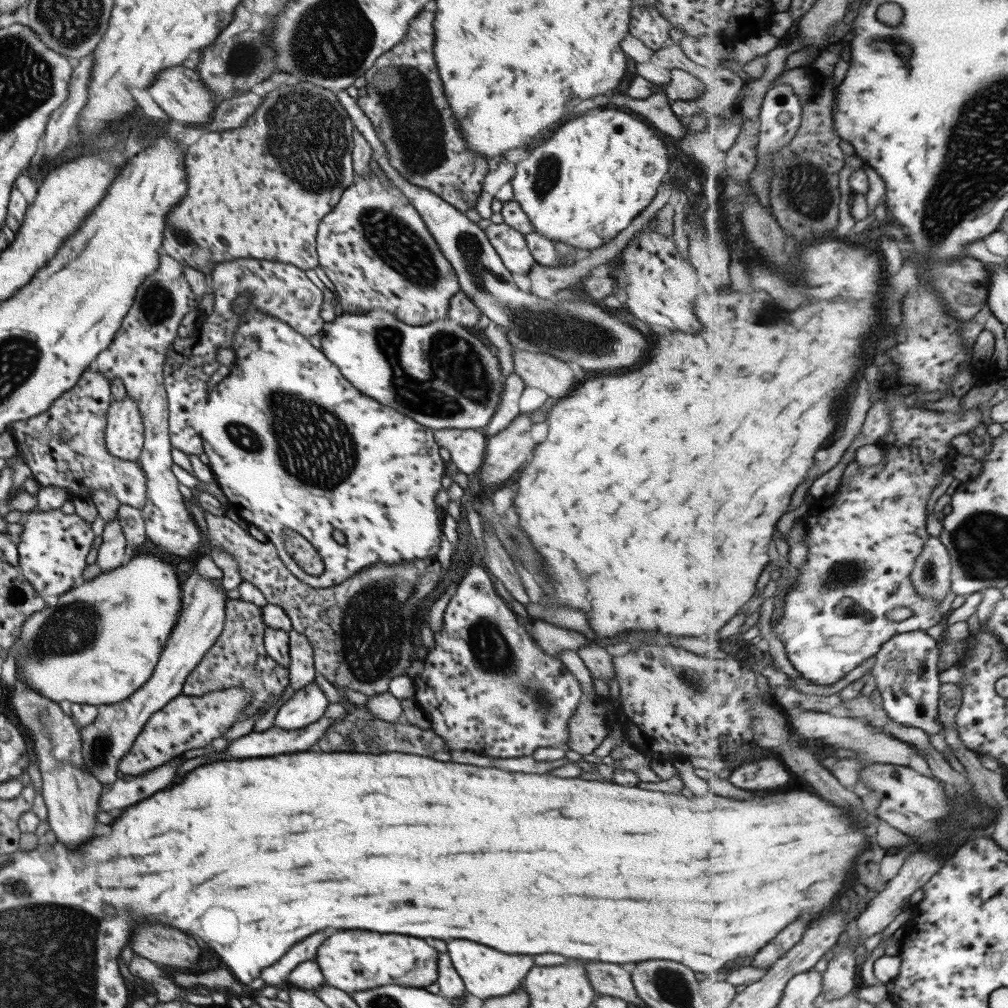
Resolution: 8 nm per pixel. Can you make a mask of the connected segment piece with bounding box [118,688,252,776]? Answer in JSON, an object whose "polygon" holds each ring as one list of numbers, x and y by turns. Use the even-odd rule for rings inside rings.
{"polygon":[[241,688,213,691,192,697,181,693,151,718,139,731,131,748,118,760,118,770,123,775,139,776,191,748,207,747,211,740,222,737,232,724,240,722,239,715,245,711,252,692]]}

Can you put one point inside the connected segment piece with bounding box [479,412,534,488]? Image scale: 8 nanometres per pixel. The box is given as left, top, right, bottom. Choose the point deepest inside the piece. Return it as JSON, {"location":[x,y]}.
{"location":[505,452]}

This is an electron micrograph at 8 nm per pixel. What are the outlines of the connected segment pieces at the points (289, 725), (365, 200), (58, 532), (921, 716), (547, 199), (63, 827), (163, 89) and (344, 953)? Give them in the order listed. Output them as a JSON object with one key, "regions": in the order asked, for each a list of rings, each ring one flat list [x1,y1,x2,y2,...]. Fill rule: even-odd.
{"regions":[[[313,683,295,691,275,714,272,727,295,730,323,717,327,709,325,694]],[[369,171,369,177,356,178,343,190,340,200,320,220,316,231,318,266,332,282,341,311,355,314,384,309,409,326,425,326,434,320,445,319,452,297,460,290,452,266,427,232,418,212,408,207,405,196,397,192,397,200,393,181,389,180,385,188,375,172]],[[59,509,27,511,20,524,23,528,16,546,17,568,42,597,58,597,80,580,86,566,85,556,97,542,91,525,77,514,63,514]],[[925,630,896,634,882,645,870,674,883,698,885,711,893,722,905,727,922,728,927,734,939,734,944,730,938,714,942,686,939,680,939,658,937,642]],[[607,107,601,108,601,110,593,110,587,112,585,116,579,116,578,118,571,119,561,125,553,133,553,136,545,141,539,141,529,148,531,152,526,159,514,165,514,174,509,180,511,190,513,192,513,201,519,204,519,208,527,215,531,226,533,226,533,233,541,234,543,238,547,238,549,242,561,242,567,246,579,249,581,251,592,251,594,248,599,248,602,244,608,243,619,232,627,228,627,225,633,220,634,216,637,216,641,210,643,210,653,199,657,192,657,186,665,180,665,173,669,166,668,151,666,149,668,140,660,135,656,129,651,128,651,124,648,126,645,124,644,119,639,120,630,116,629,114,619,111,615,107,611,110,607,110]],[[19,678,13,684,13,690,9,695,13,716,19,721,19,728,28,738,28,744,35,754,35,762,41,776,41,796,47,811,46,820,50,830,56,836,56,840,62,842,68,849,79,846,81,842,89,840,97,830,95,829,95,817,99,795,103,786,97,782,97,778,83,766,82,750,79,742,81,735,79,728,75,727,72,719,65,716,59,709,56,702,45,698,39,691,29,690]],[[183,65,160,70,155,80,148,86,147,92,176,127,209,122,214,106,217,104,196,71]],[[341,930,319,946,314,960,327,985,351,994,381,985,424,989,436,981,437,955,438,952,421,938,367,930]]]}

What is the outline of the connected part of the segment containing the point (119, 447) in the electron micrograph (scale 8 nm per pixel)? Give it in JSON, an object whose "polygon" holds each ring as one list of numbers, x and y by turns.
{"polygon":[[131,397,113,401,106,412,106,449,121,460,135,461,143,444,143,421]]}

